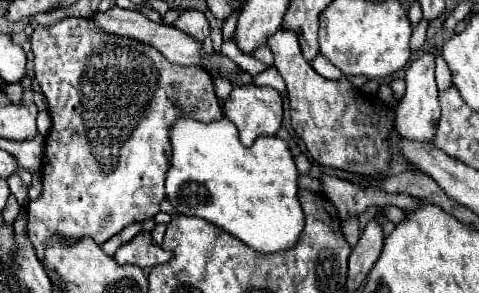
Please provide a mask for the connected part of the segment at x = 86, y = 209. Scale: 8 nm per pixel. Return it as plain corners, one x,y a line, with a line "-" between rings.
63,18
51,26
37,26
31,38
31,50
33,50
33,62
35,62
35,80
41,86
41,92
47,98
49,104
49,114
51,114
51,130
45,136
45,156
43,156
43,192
37,200
29,202
27,206
27,214
29,214
29,224
27,224
27,236
35,248
35,254
39,258
41,264
45,264
45,248
47,248
47,240
51,236
59,236
67,242
75,242
81,240
85,236
93,238
97,244
107,242
111,236
119,234
125,226
135,224
135,222
143,222
153,218
159,212
159,204
165,200
165,174
167,174
167,166
171,162
171,142
169,142
169,130
175,124
175,120
179,118
193,118
199,122
215,122
219,120
221,114
221,106
219,100
215,96
213,90
213,78
207,70
203,70
201,66
179,66
173,62
167,62
167,58
153,46
131,40
131,38
123,38
123,36
115,36
115,34
107,34
105,30
99,30
99,26
95,26
91,22
91,18

